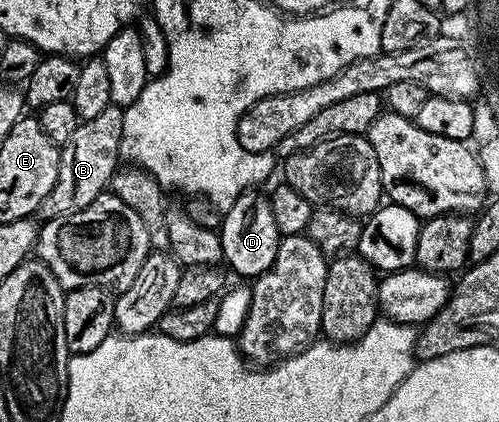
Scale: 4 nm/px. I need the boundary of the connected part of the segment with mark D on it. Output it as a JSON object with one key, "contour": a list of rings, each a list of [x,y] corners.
{"contour":[[[243,192],[237,195],[223,213],[220,227],[222,257],[225,265],[230,265],[242,280],[258,278],[270,267],[272,260],[276,260],[280,241],[276,216],[272,216],[269,197],[265,193],[254,193],[258,192]]]}

